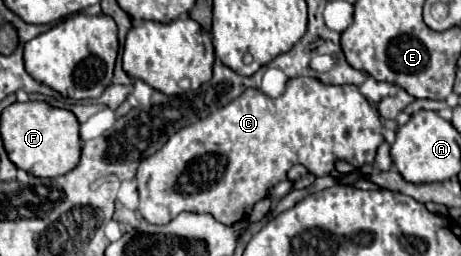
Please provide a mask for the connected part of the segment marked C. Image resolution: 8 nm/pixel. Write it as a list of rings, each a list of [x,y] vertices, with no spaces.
[[[295,77],[295,79],[289,79],[287,83],[287,89],[281,97],[273,99],[273,97],[267,97],[265,93],[261,93],[259,89],[245,89],[243,95],[239,95],[235,101],[231,101],[229,105],[225,105],[223,109],[211,113],[209,117],[205,119],[199,119],[197,123],[189,125],[189,127],[183,127],[179,129],[155,155],[151,155],[149,159],[141,161],[139,169],[137,169],[137,189],[139,189],[139,213],[143,215],[145,221],[153,223],[153,225],[165,225],[169,223],[173,217],[177,217],[181,211],[195,211],[195,213],[211,213],[217,221],[225,223],[225,225],[231,225],[235,221],[241,221],[245,219],[251,211],[253,211],[253,205],[257,201],[261,201],[263,197],[267,197],[269,189],[275,187],[277,183],[285,181],[287,179],[287,171],[301,163],[307,167],[309,173],[313,173],[315,177],[323,177],[323,175],[329,175],[335,167],[335,161],[341,159],[341,161],[347,161],[351,163],[353,167],[363,167],[363,165],[371,165],[373,159],[375,159],[375,151],[377,147],[383,143],[383,135],[381,135],[381,119],[377,115],[377,111],[373,111],[373,107],[369,105],[369,101],[359,93],[359,87],[357,85],[325,85],[321,83],[319,79],[313,79],[313,77]]]

